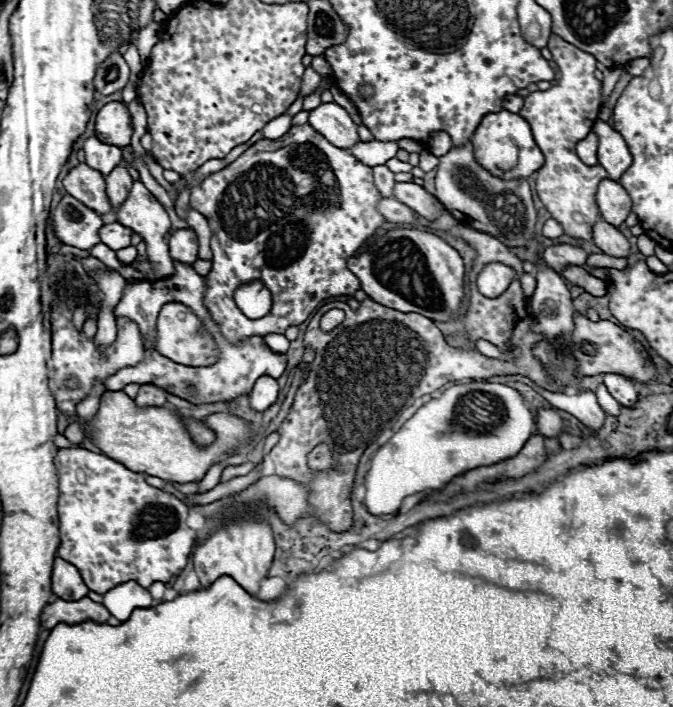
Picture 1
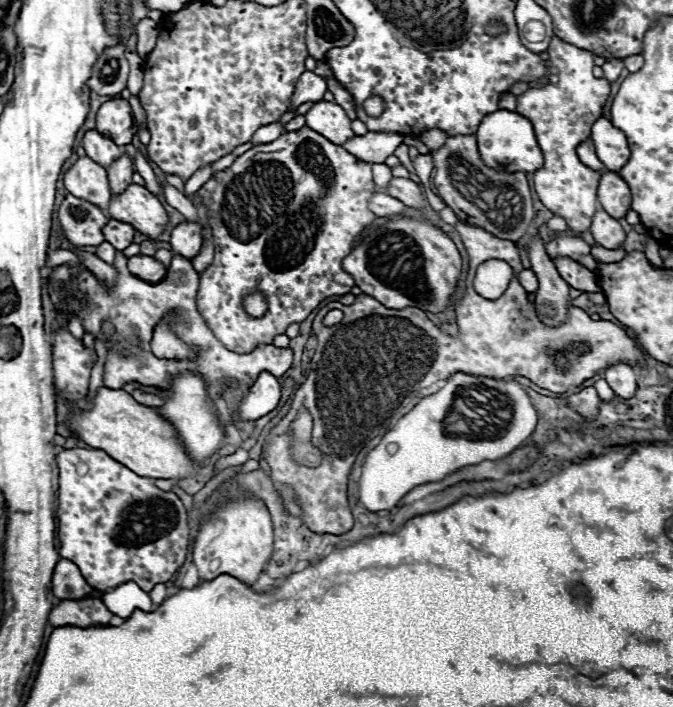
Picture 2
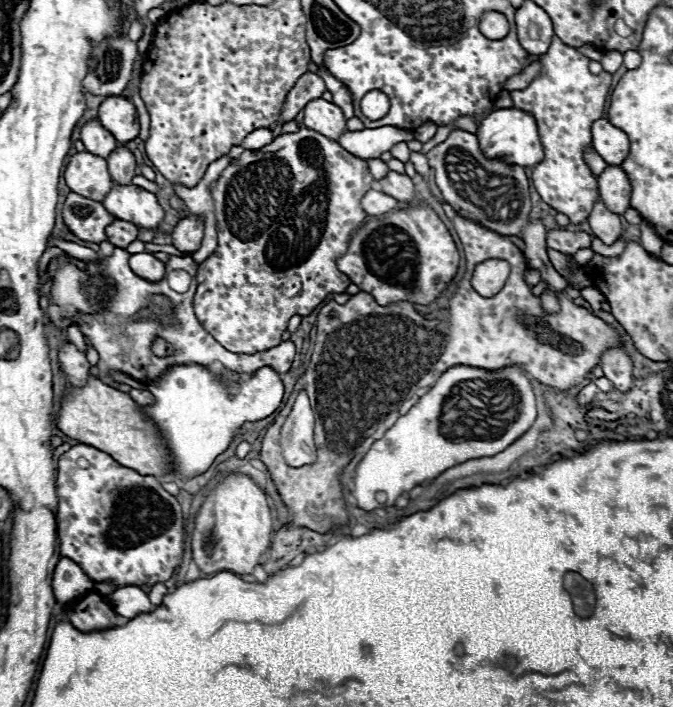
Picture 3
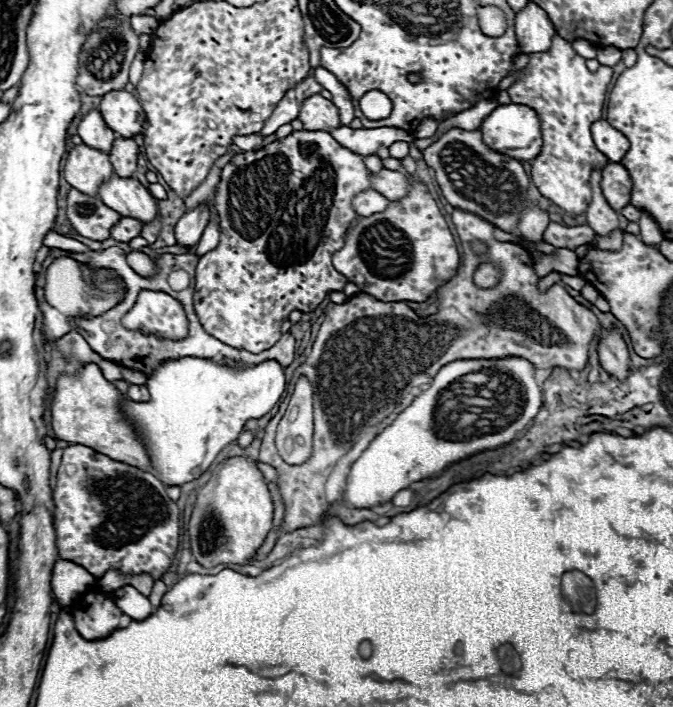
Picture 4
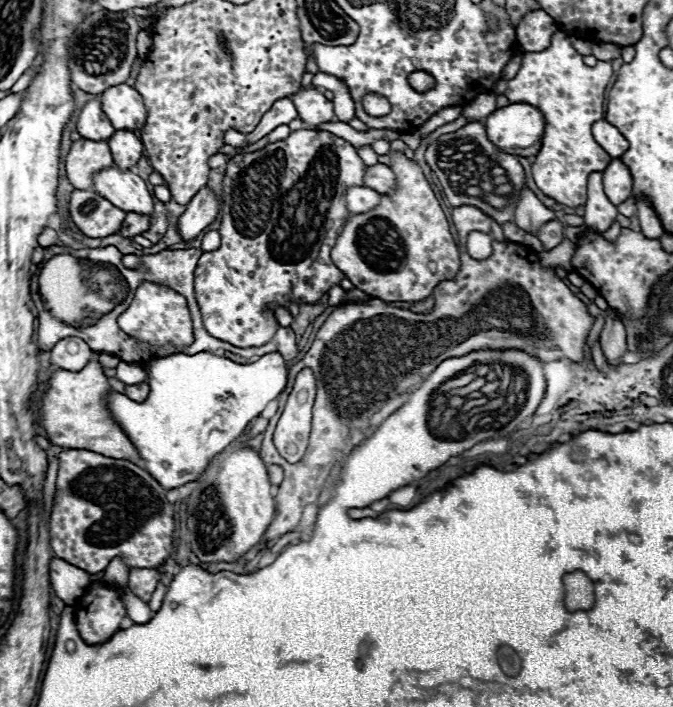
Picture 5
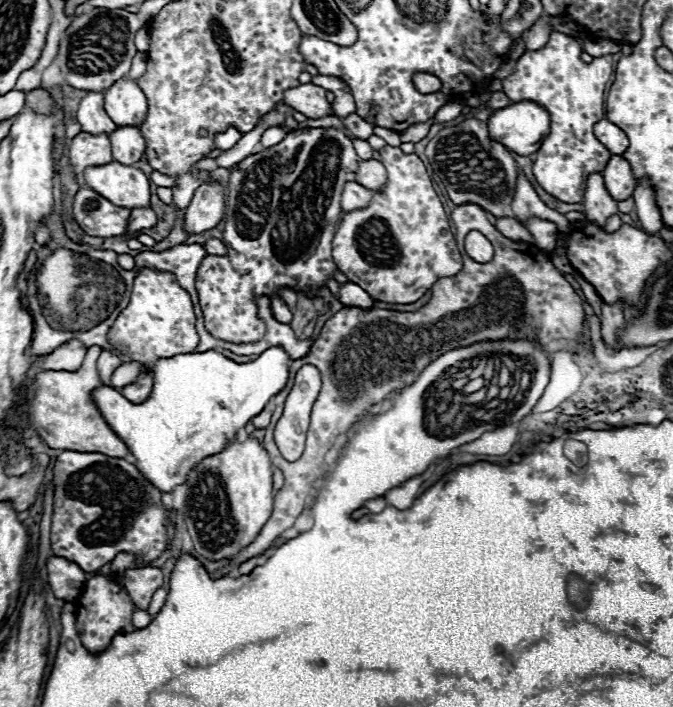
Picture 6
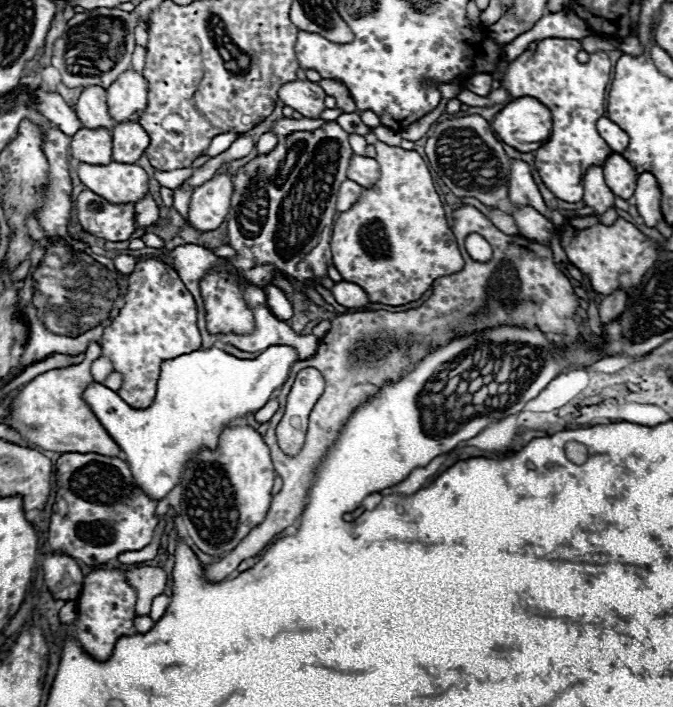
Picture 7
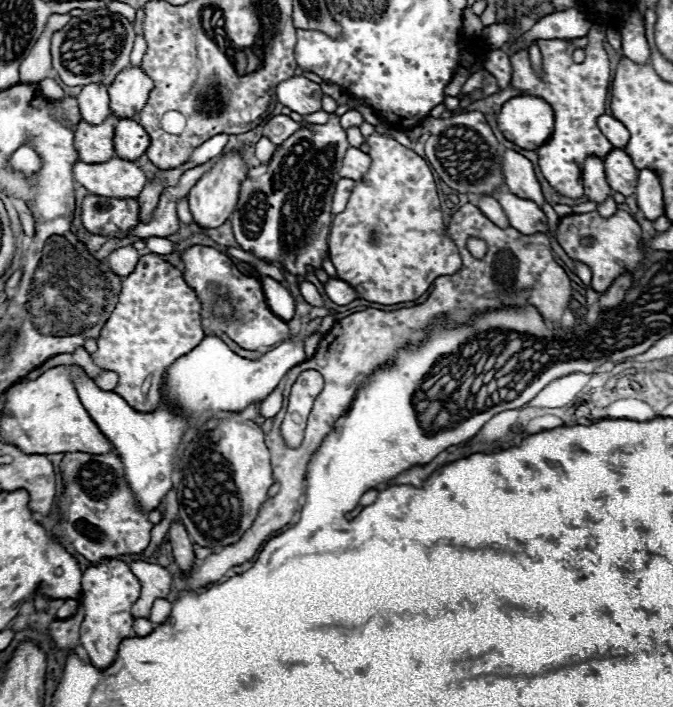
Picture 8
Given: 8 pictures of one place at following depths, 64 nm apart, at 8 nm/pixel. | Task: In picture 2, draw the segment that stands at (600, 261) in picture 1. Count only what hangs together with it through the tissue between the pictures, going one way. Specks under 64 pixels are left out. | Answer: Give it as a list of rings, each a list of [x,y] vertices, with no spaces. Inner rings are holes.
[[[594,244],[594,246],[592,246],[592,256],[594,256],[596,260],[600,260],[600,262],[620,262],[620,260],[624,258],[624,254],[626,254],[624,248],[608,250],[608,248],[600,246],[600,244]]]

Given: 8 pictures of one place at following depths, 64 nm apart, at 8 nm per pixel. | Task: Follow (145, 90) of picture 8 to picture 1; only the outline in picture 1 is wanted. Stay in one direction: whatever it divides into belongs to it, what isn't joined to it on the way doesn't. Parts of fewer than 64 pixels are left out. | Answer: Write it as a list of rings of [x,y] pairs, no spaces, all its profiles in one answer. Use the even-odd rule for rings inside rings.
[[[108,102],[96,116],[96,134],[102,142],[124,148],[130,144],[132,120],[124,102]]]

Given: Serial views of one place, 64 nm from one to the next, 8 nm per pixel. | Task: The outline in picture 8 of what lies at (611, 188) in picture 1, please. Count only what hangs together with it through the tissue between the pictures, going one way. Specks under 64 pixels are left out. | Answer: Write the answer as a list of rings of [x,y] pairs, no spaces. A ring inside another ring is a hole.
[[[612,148],[604,156],[604,166],[608,184],[614,192],[620,192],[624,196],[634,194],[638,182],[638,168],[632,164],[632,158],[622,148]]]

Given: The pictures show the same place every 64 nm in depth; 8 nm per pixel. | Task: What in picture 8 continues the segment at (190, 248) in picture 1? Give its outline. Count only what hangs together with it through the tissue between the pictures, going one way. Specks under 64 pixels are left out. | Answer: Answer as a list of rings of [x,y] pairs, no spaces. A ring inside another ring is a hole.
[[[230,150],[222,152],[214,166],[194,184],[194,188],[188,194],[188,204],[190,212],[194,216],[194,222],[202,228],[218,228],[222,226],[230,214],[236,210],[236,200],[240,196],[240,184],[248,178],[248,164],[244,162],[242,150]]]

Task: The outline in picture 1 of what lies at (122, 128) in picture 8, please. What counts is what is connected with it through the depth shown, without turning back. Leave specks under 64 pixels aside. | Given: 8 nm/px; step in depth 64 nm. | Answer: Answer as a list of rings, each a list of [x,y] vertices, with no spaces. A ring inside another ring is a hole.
[[[124,164],[116,166],[116,168],[106,176],[106,192],[108,192],[110,204],[112,204],[114,208],[120,206],[120,204],[126,200],[130,188],[132,188],[132,182],[134,182],[134,180],[130,178],[130,174],[128,174],[128,170],[126,170]]]

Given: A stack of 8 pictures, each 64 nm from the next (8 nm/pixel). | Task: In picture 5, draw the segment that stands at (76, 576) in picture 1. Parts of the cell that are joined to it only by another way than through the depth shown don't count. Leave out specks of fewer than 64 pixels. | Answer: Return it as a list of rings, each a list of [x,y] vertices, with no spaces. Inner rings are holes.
[[[52,558],[50,560],[50,584],[56,596],[72,606],[86,592],[90,584],[90,574],[60,558]]]

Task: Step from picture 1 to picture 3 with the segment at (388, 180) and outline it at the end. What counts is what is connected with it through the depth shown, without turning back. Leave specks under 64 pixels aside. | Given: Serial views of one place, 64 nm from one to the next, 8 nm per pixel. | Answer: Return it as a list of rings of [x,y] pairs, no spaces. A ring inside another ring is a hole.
[[[370,158],[370,160],[368,160],[368,168],[370,168],[370,172],[372,172],[372,176],[374,176],[376,180],[384,178],[386,172],[388,172],[386,162],[382,162],[380,158]]]

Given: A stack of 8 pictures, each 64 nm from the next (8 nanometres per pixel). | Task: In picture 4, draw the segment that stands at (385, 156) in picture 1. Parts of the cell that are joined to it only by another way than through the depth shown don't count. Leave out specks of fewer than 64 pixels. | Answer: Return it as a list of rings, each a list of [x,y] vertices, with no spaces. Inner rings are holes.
[[[340,126],[330,132],[342,146],[350,148],[356,154],[376,154],[378,146],[390,146],[398,140],[412,142],[414,136],[410,132],[404,132],[400,128],[360,128],[354,130],[350,126]]]

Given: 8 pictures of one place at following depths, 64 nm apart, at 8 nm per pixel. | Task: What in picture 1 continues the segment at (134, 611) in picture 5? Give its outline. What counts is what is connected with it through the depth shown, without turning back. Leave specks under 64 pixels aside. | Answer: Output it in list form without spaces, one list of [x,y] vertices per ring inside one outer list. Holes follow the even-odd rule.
[[[130,580],[130,582],[118,584],[116,588],[108,590],[104,594],[102,604],[118,620],[128,620],[134,608],[150,608],[152,606],[152,596],[150,596],[150,592],[146,588],[142,588],[140,584]]]

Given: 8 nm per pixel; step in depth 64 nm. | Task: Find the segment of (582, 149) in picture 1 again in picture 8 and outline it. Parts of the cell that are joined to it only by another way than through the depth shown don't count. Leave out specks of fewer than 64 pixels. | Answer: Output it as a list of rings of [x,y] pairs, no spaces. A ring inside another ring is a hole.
[[[598,156],[586,158],[582,168],[582,180],[584,180],[584,194],[588,196],[588,200],[596,204],[602,204],[612,192],[604,176],[604,162]]]

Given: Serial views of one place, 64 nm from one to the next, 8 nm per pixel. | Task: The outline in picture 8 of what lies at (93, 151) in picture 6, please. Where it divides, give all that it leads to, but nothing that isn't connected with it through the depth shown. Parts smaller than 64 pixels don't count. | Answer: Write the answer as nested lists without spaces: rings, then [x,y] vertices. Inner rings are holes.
[[[110,114],[104,124],[88,124],[80,120],[74,136],[74,146],[78,150],[80,160],[84,162],[104,162],[114,156],[114,124],[118,116]]]

